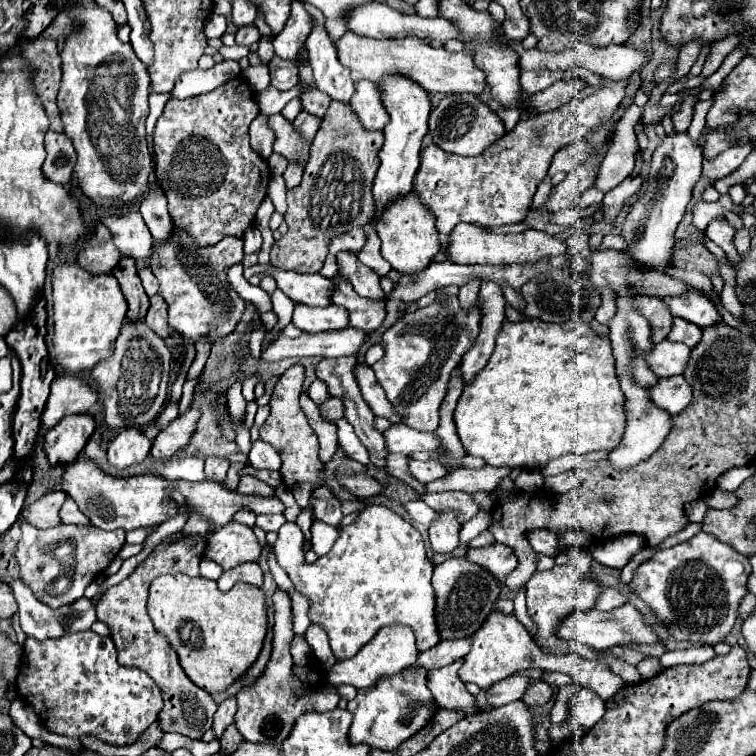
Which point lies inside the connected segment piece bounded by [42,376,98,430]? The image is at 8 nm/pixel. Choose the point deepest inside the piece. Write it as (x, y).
(69, 395)

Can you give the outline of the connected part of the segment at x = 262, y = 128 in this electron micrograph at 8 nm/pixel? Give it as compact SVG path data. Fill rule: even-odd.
M258 114L256 120L250 124L250 146L262 158L268 158L272 154L272 142L274 142L274 132L268 128L266 116Z

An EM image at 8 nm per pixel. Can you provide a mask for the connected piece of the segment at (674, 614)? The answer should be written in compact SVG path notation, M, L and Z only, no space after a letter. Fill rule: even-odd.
M698 532L694 538L656 552L634 570L630 588L656 612L676 640L718 644L734 626L738 604L744 598L750 562L728 544Z

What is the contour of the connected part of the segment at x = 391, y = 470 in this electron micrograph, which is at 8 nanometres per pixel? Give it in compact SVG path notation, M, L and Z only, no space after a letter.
M390 452L388 458L384 458L384 464L386 464L386 472L398 480L404 480L406 484L410 484L414 490L418 490L420 494L424 494L424 484L420 484L418 480L414 480L408 472L408 466L406 466L406 456L404 454L394 454Z

